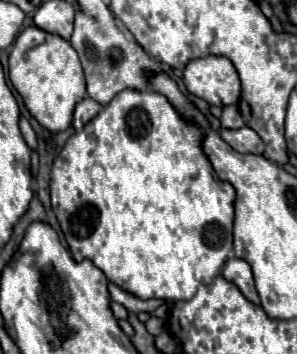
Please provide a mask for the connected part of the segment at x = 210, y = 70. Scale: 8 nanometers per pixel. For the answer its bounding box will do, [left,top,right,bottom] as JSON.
[184,56,240,106]

